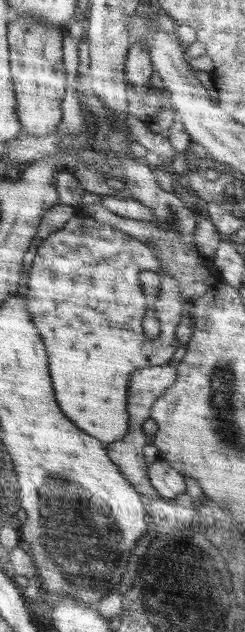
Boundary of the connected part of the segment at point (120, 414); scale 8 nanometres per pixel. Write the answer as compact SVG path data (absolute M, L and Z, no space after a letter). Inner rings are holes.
M78 213L69 218L62 228L58 228L38 243L26 285L25 303L32 316L32 322L36 324L46 344L46 352L50 360L50 378L60 410L80 430L101 440L103 444L119 443L129 427L127 392L130 374L138 368L168 364L179 348L176 327L180 324L183 310L179 284L172 276L162 272L157 255L147 244L115 226L96 221L93 216ZM146 270L154 270L162 276L158 299L153 305L158 311L160 324L160 333L156 338L146 337L142 329L142 318L146 316L148 302L138 276L140 272Z

